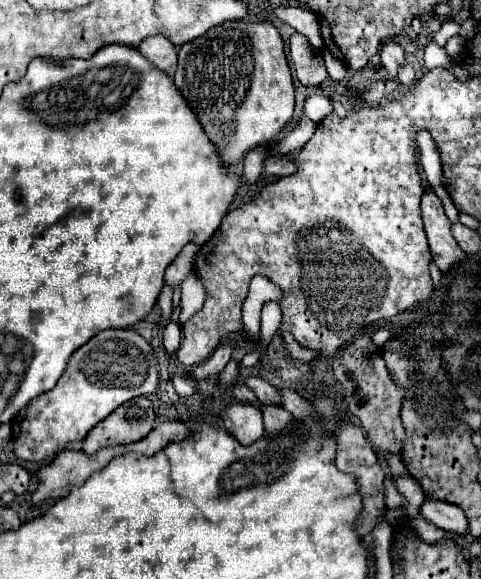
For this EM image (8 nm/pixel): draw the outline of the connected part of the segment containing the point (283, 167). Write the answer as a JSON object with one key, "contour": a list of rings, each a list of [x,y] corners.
{"contour":[[[272,155],[272,157],[268,157],[268,161],[264,165],[264,175],[272,177],[276,173],[280,173],[280,177],[296,173],[296,161],[286,157],[286,155]]]}

